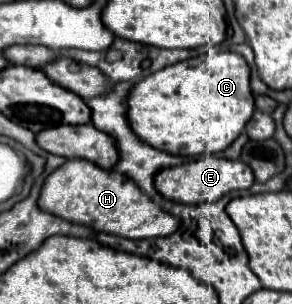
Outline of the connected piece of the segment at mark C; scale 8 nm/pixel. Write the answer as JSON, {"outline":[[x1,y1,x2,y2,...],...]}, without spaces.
{"outline":[[231,50,189,58,185,62,171,64,169,68,163,68,137,82,127,98,127,106,127,118,131,122,133,132,153,148,177,156,219,154,235,142,235,138,243,132,247,120,255,112,255,98,251,92,251,68,241,54]]}

